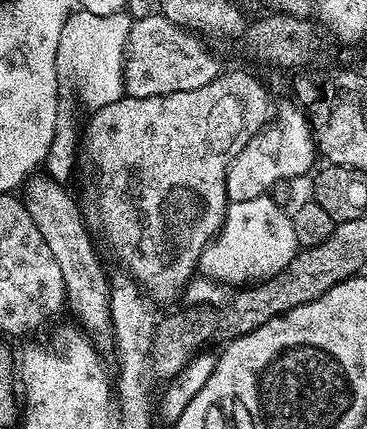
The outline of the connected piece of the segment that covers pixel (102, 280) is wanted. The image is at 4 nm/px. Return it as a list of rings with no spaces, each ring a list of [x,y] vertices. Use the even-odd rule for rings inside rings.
[[[37,173],[24,184],[22,202],[34,225],[38,225],[38,233],[42,233],[46,245],[50,245],[50,253],[54,253],[58,269],[62,269],[67,308],[76,314],[83,334],[92,340],[96,350],[101,353],[111,352],[114,344],[109,299],[110,279],[104,276],[104,269],[96,256],[96,247],[92,244],[92,235],[84,224],[84,215],[80,212],[75,197],[68,192],[65,184],[54,181],[47,173]]]

